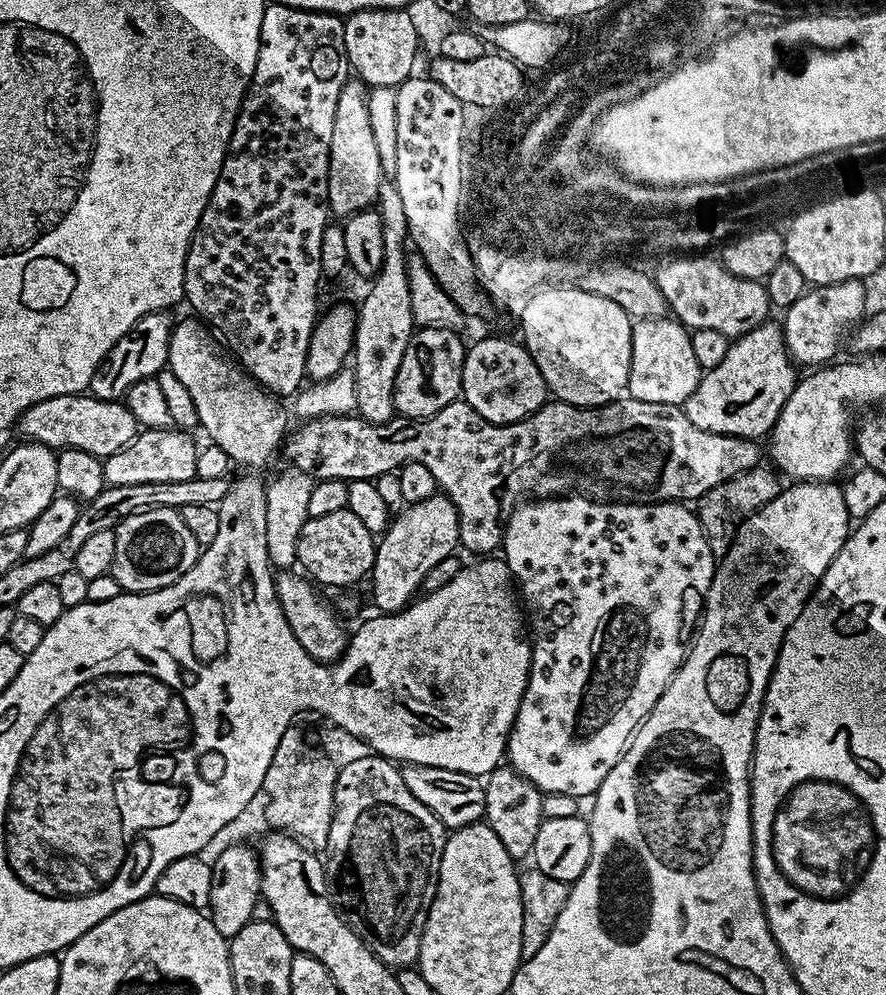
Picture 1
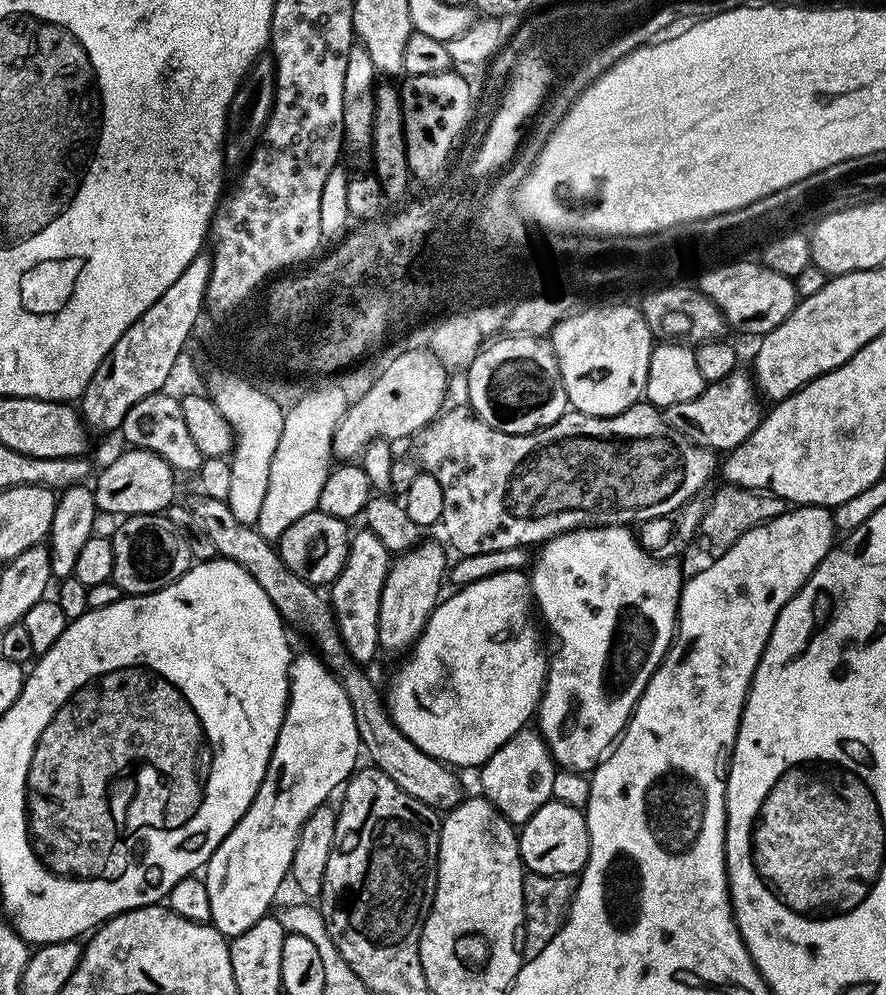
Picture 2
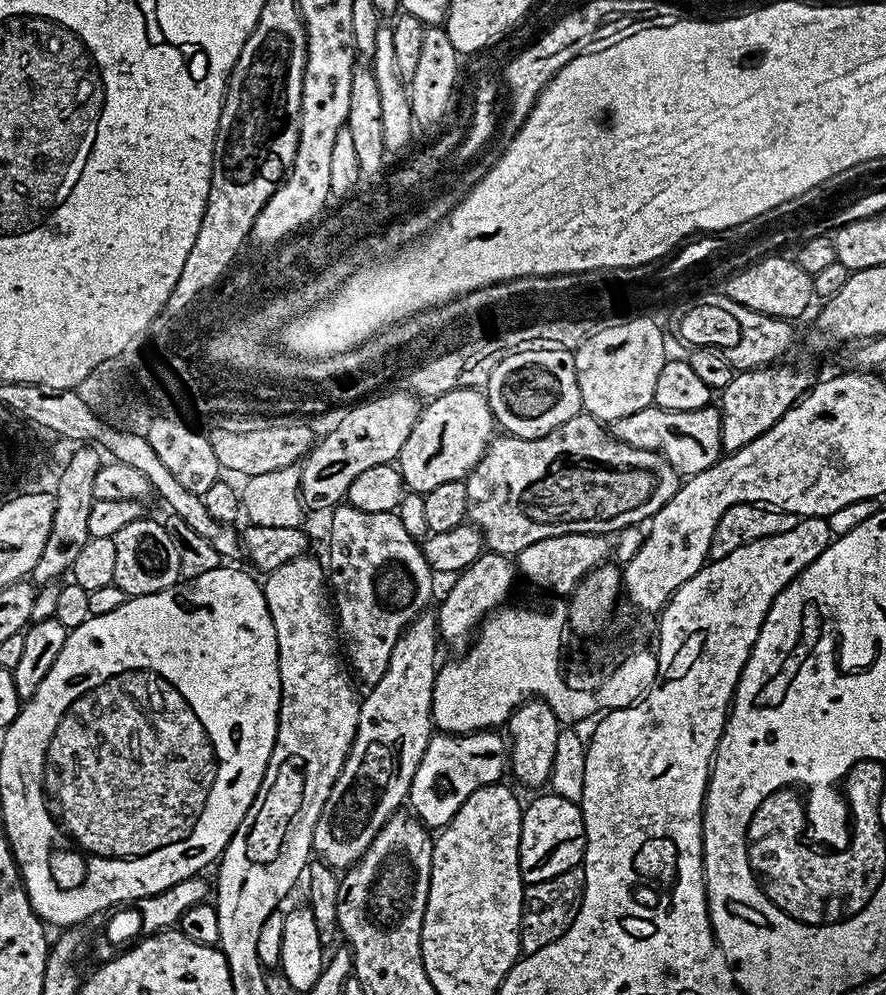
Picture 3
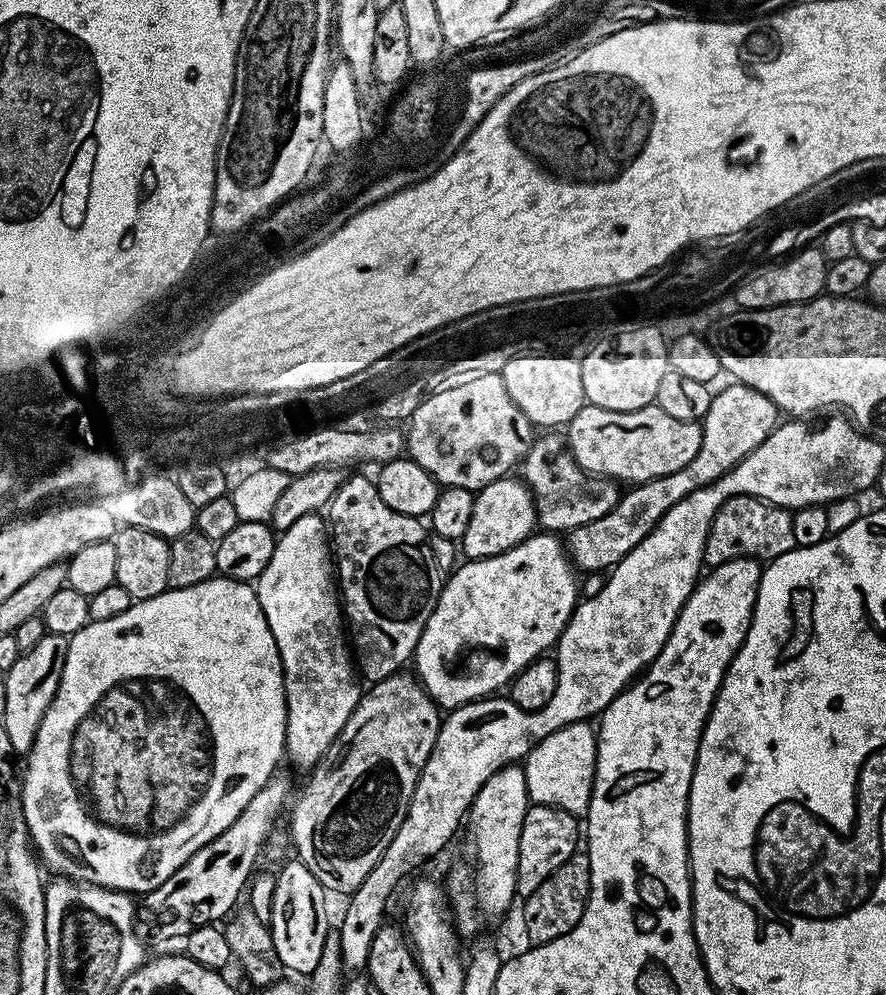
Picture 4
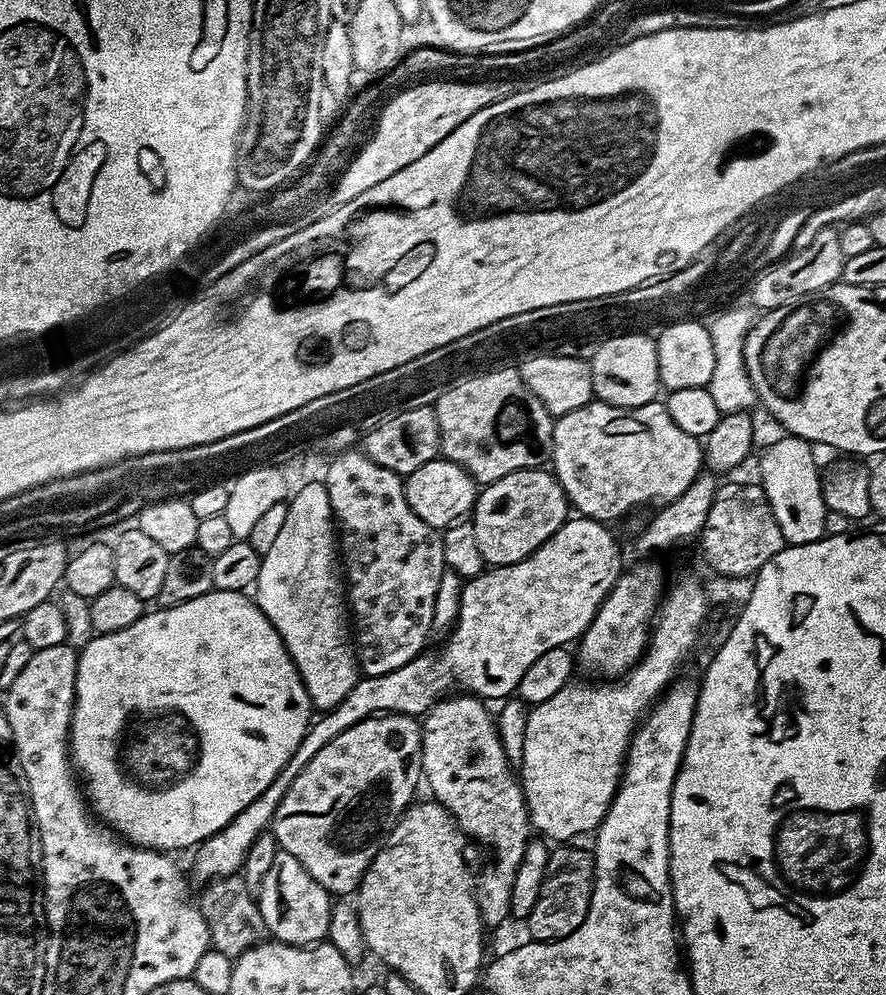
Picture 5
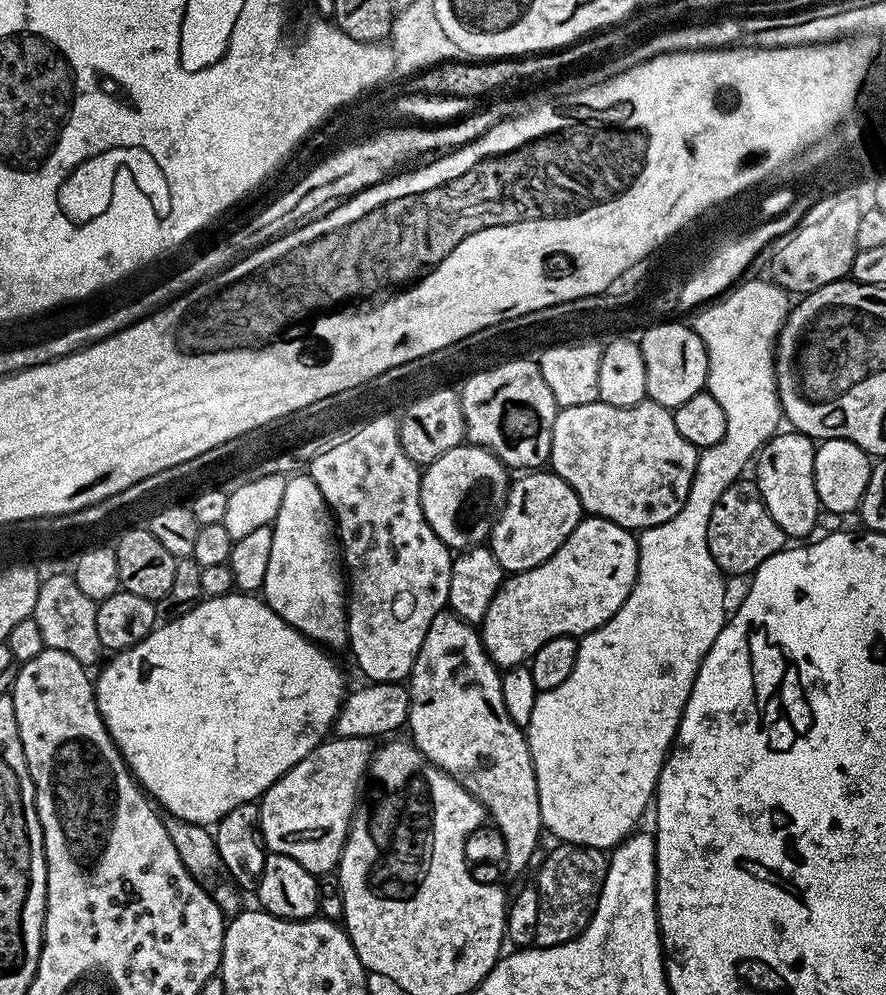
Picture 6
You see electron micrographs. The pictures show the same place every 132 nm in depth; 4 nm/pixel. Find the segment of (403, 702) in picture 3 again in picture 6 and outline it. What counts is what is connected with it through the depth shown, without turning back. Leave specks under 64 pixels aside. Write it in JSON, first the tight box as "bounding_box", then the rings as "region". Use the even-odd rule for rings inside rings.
{"bounding_box":[258,736,374,874],"region":[[[336,736],[319,744],[313,752],[306,754],[306,758],[302,758],[302,762],[298,762],[289,772],[282,774],[282,778],[271,784],[258,801],[260,810],[258,832],[264,848],[269,853],[277,852],[294,858],[294,862],[301,864],[307,872],[321,874],[333,871],[339,865],[344,839],[348,837],[352,813],[356,811],[358,803],[356,791],[359,788],[361,791],[373,751],[374,744],[371,739]]]}

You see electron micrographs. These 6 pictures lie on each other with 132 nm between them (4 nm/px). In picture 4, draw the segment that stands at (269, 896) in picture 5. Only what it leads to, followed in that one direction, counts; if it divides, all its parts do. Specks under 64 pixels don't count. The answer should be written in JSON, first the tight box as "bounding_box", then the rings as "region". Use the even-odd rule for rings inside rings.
{"bounding_box":[270,858,330,974],"region":[[[298,858],[292,861],[274,876],[276,889],[270,892],[272,898],[272,937],[274,947],[278,950],[278,958],[282,958],[282,966],[289,973],[304,972],[310,974],[314,966],[318,966],[318,958],[322,958],[322,946],[326,946],[326,938],[330,931],[328,925],[328,900],[326,889],[314,878],[314,874]]]}

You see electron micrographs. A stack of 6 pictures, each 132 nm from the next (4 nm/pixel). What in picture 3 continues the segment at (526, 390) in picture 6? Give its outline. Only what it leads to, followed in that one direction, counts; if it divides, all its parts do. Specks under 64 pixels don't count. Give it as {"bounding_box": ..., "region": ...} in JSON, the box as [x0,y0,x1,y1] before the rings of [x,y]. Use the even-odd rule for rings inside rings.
{"bounding_box":[396,386,495,495],"region":[[[456,386],[427,401],[396,459],[405,487],[411,493],[424,495],[444,482],[465,479],[484,456],[495,428],[487,395],[483,391]]]}

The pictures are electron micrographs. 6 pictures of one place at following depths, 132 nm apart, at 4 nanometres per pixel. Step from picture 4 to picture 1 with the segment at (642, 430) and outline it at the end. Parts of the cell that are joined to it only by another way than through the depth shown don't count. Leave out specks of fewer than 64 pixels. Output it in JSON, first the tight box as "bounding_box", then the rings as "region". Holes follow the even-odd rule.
{"bounding_box":[682,322,798,440],"region":[[[765,322],[758,325],[754,330],[735,337],[729,343],[726,350],[726,358],[722,363],[707,369],[701,375],[694,394],[685,400],[682,407],[686,418],[698,426],[698,430],[710,430],[714,434],[726,434],[727,436],[741,436],[747,440],[756,440],[760,436],[767,437],[776,424],[778,414],[782,406],[786,406],[786,398],[796,388],[798,379],[797,365],[788,353],[788,347],[784,341],[784,330],[779,323]]]}

